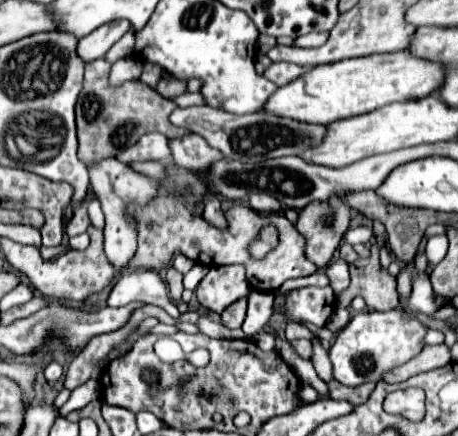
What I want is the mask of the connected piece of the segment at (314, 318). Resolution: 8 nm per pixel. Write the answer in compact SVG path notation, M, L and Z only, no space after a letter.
M331 286L299 288L287 294L285 308L287 318L299 318L315 326L324 327L335 310L335 294Z

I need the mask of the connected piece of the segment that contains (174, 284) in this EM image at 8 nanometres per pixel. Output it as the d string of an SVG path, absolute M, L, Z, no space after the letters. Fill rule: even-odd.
M170 267L167 271L165 282L167 286L169 286L171 298L173 298L173 300L181 300L181 292L184 291L183 275L177 272L173 267Z

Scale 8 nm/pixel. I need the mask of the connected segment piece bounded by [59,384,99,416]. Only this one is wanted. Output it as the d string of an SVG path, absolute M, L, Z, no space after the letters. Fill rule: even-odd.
M85 384L85 386L81 386L81 388L75 388L75 390L71 392L71 398L61 406L59 414L61 414L61 416L67 416L69 412L83 408L83 406L89 404L91 400L95 400L97 396L99 396L97 384Z

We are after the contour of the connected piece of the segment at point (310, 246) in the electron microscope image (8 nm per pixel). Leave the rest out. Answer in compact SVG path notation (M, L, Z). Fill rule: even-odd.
M333 196L327 202L311 202L303 210L299 210L299 218L295 222L297 232L305 238L305 256L317 264L317 268L325 268L329 258L333 258L335 250L343 234L351 224L349 206Z

